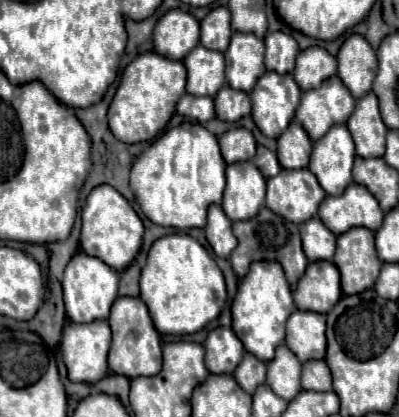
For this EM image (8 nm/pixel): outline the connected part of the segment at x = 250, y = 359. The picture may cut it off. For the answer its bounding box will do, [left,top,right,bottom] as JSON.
[234,353,266,393]

